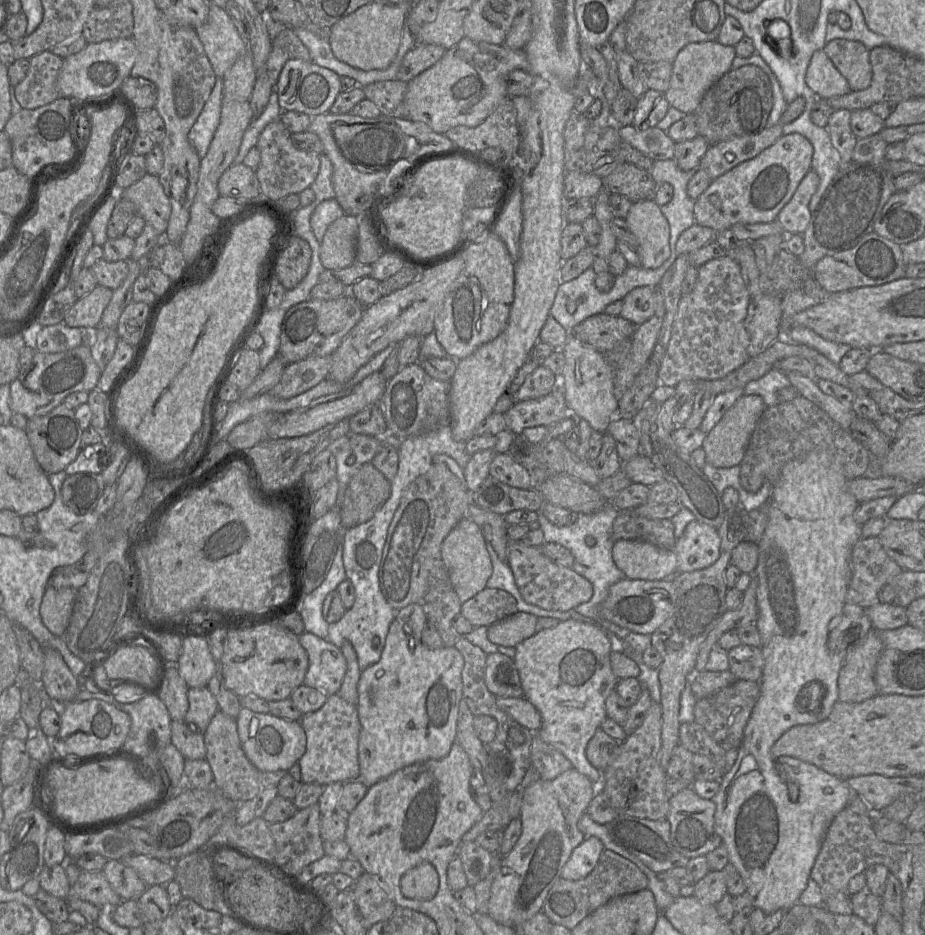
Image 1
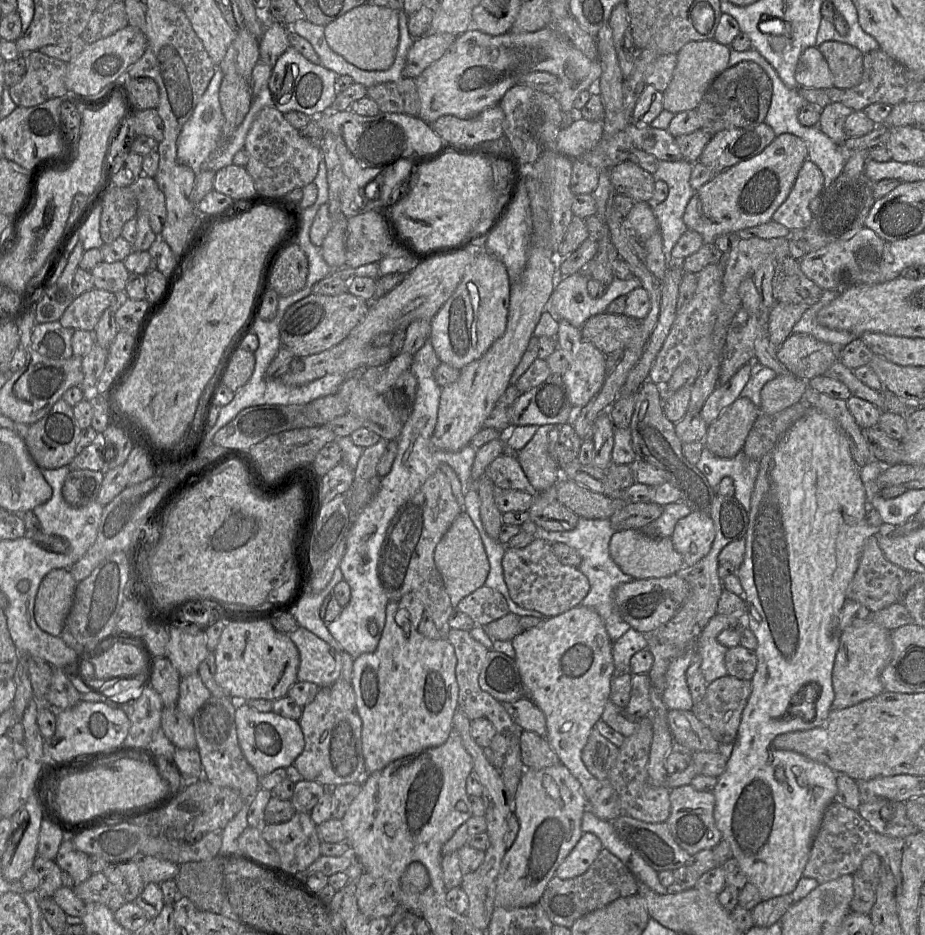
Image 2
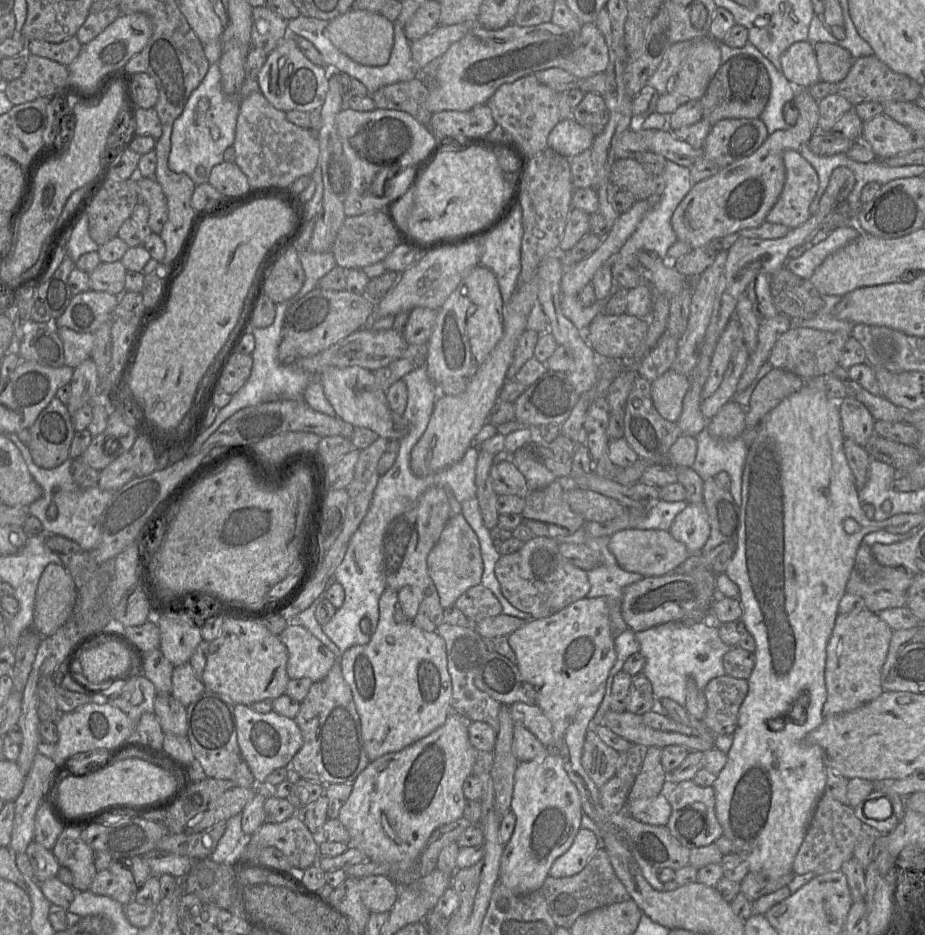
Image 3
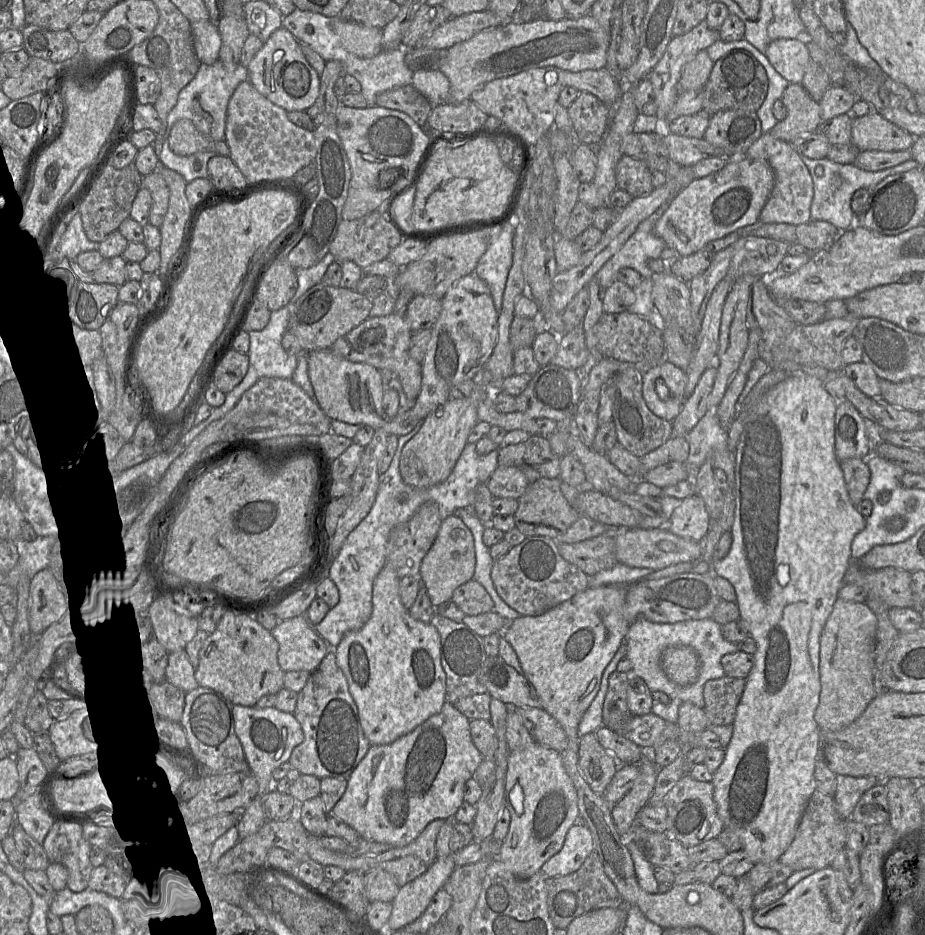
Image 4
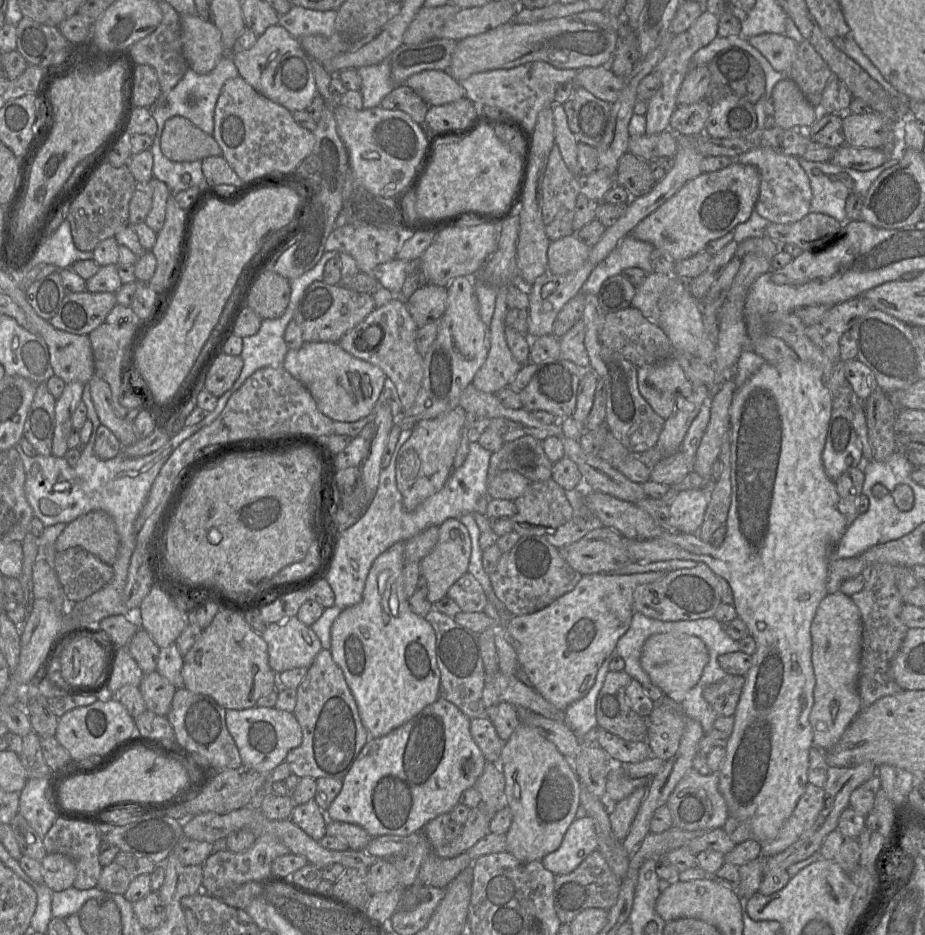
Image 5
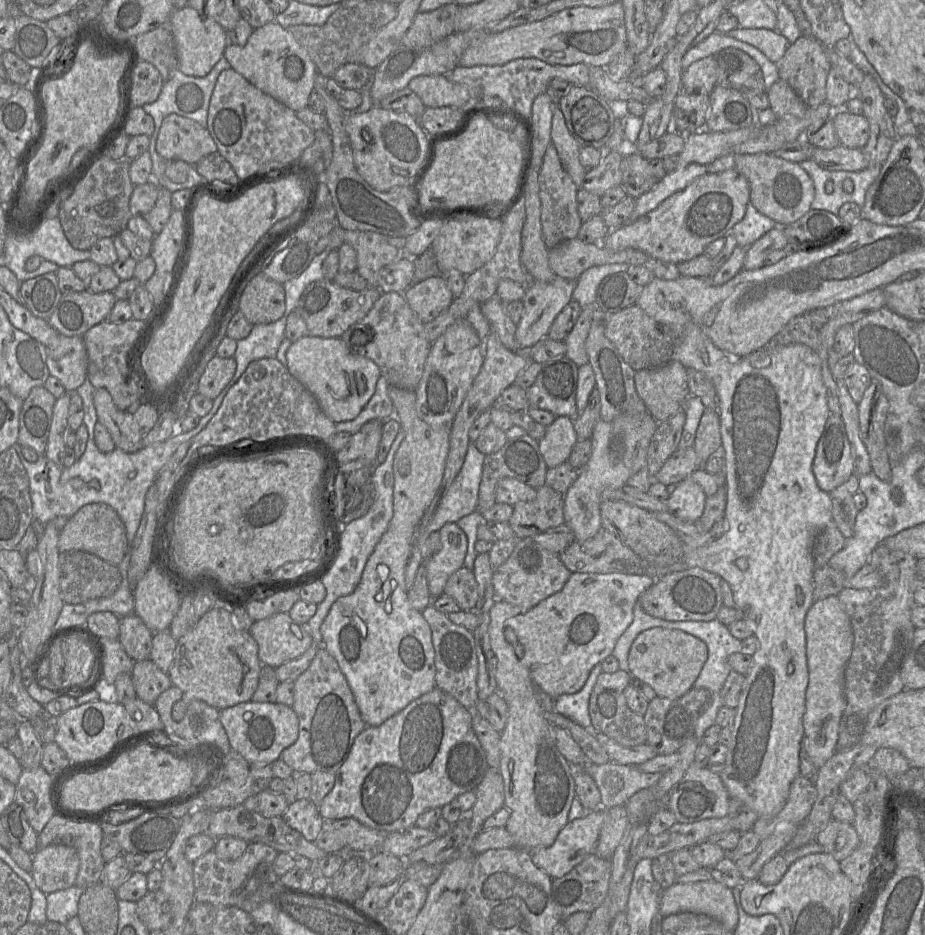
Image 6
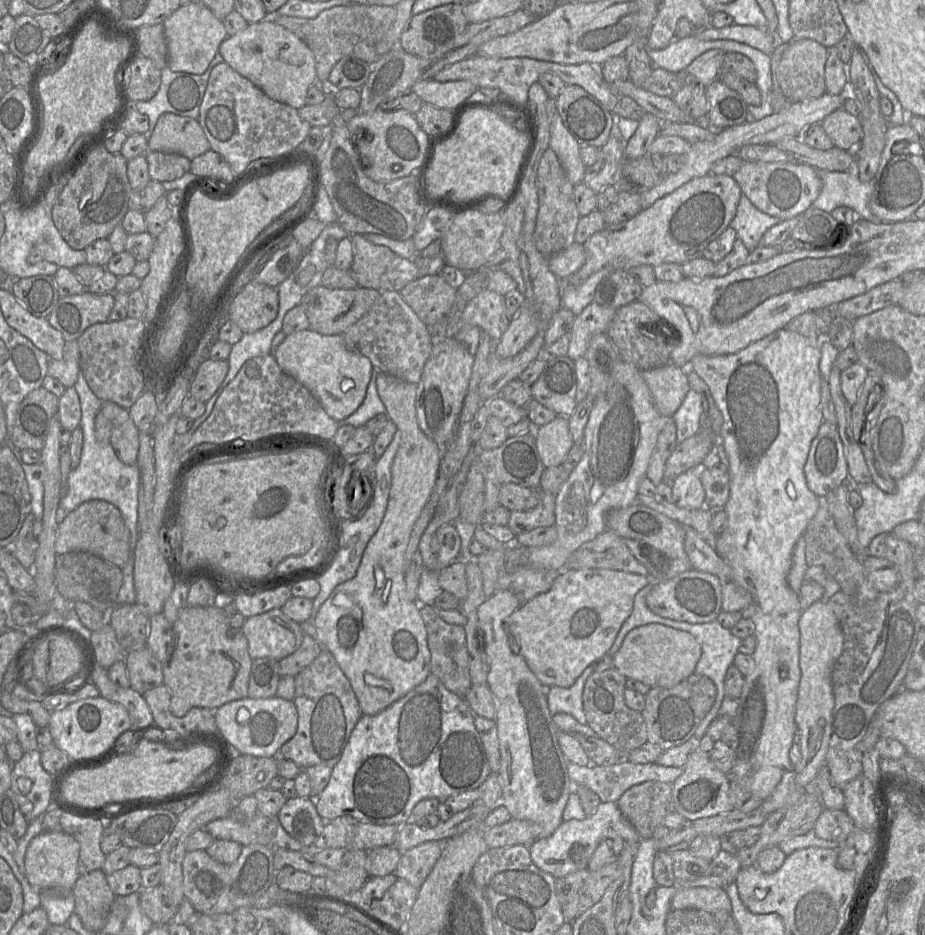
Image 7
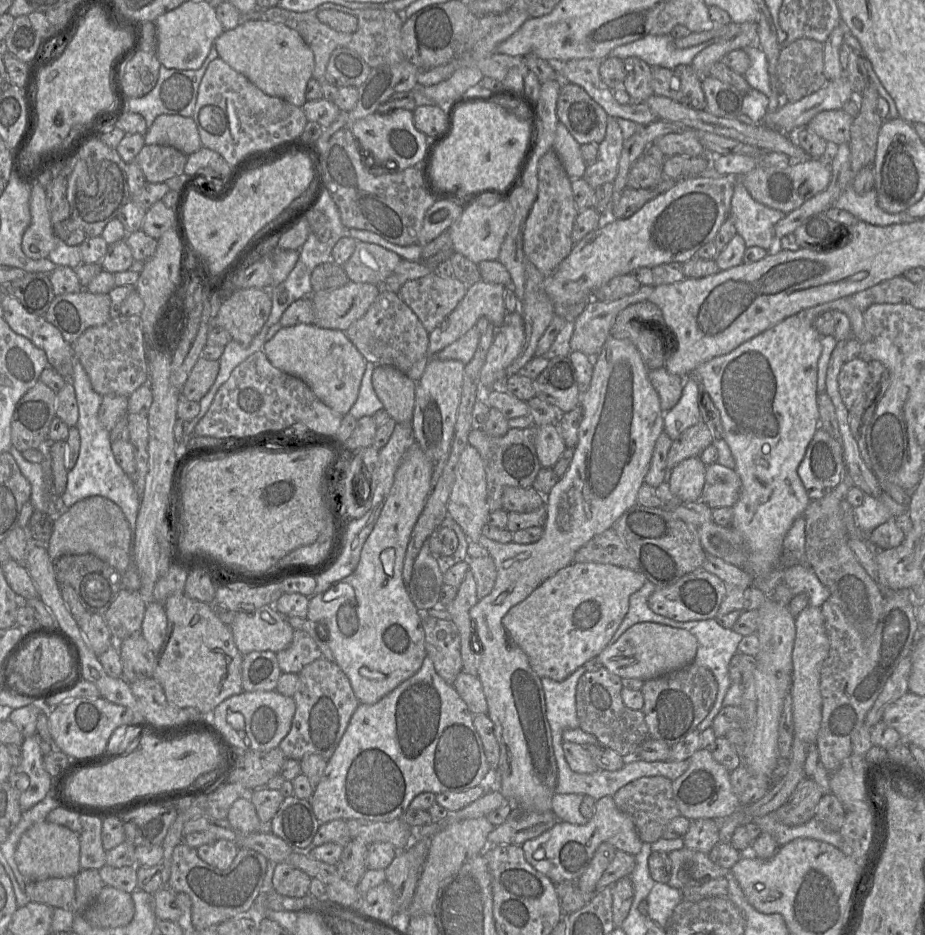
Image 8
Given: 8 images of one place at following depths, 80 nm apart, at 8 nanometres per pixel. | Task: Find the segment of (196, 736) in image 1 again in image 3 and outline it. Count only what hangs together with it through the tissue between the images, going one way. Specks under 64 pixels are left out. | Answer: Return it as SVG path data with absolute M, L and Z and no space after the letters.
M172 694L169 696L157 695L154 701L153 713L164 734L186 736L186 707L175 699Z

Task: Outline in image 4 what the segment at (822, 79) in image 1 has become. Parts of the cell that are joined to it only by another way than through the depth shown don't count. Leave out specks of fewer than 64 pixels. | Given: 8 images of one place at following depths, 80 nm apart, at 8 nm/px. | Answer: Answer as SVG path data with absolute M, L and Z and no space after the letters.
M807 37L803 39L776 39L765 52L775 70L790 83L801 84L810 61Z

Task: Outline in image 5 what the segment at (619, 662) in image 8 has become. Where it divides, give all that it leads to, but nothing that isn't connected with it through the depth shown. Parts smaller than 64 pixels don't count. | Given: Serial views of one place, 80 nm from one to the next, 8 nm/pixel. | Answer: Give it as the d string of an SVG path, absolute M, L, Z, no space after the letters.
M682 633L651 635L645 641L640 657L640 664L651 682L676 703L682 703L688 691L698 683L708 661L705 643L697 636Z

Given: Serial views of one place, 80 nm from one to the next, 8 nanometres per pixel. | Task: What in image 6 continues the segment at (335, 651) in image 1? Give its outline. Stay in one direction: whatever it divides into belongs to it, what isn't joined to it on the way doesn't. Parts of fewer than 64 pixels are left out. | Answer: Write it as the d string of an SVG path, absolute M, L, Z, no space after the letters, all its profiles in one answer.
M288 613L255 621L248 632L258 645L261 663L275 669L300 657L313 644L306 624L296 623Z

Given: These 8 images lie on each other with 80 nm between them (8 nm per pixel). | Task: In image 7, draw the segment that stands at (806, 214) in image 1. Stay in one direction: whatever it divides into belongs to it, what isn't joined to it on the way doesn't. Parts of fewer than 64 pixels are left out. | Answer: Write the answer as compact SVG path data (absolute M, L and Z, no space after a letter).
M744 161L733 175L742 193L762 212L782 220L791 219L810 208L820 194L822 181L815 168L796 161Z

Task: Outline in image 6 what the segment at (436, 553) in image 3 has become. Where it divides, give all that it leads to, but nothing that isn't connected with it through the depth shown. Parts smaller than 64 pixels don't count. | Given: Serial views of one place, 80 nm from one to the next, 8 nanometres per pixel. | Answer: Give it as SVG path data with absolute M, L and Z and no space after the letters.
M446 523L439 530L441 548L424 564L427 571L428 589L433 598L444 593L449 577L464 566L468 540L457 523Z

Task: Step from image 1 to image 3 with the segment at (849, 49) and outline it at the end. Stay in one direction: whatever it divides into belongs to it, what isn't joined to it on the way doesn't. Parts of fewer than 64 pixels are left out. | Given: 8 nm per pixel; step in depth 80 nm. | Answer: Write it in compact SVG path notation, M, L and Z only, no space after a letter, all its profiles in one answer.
M817 42L813 44L813 49L823 82L843 80L855 61L848 50L834 43Z

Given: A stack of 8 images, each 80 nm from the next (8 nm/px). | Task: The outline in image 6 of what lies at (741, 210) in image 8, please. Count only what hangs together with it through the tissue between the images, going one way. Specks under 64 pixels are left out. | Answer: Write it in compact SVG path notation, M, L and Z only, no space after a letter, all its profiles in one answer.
M749 201L744 217L729 232L739 246L747 248L776 226L774 220L761 214Z

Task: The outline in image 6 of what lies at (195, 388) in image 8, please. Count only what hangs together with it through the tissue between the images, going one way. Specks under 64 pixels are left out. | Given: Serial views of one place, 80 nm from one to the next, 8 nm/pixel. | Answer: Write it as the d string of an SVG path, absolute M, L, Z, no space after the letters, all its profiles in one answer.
M215 355L199 379L197 393L214 400L231 381L235 370L234 357L222 358Z

